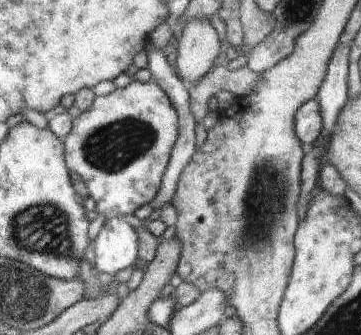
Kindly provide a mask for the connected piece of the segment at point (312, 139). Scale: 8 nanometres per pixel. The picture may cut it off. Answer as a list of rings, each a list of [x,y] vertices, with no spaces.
[[[309,100],[306,101],[305,105],[298,107],[298,112],[294,117],[294,133],[305,150],[311,147],[320,137],[322,117],[320,117],[318,101]]]

